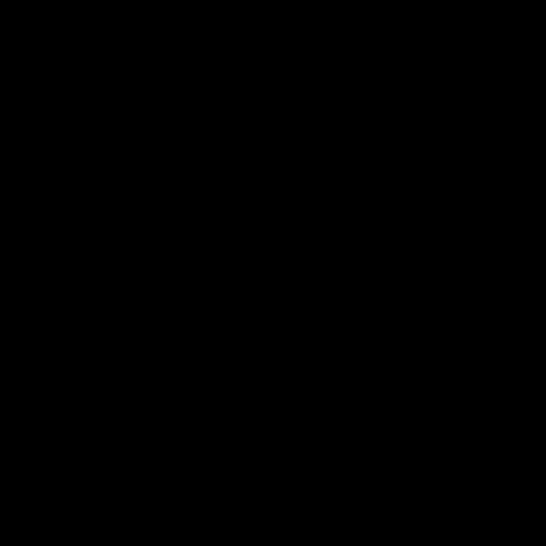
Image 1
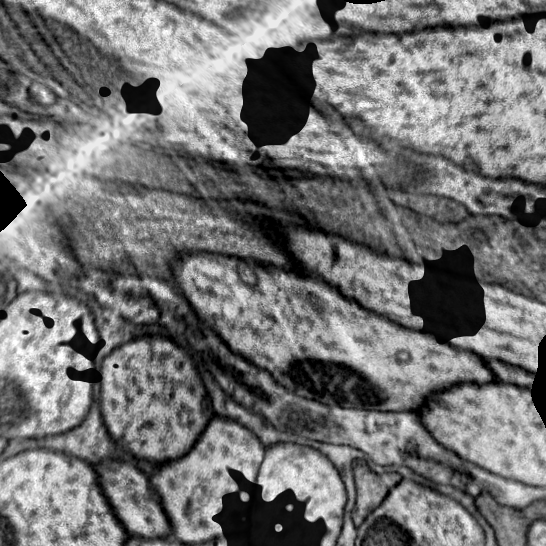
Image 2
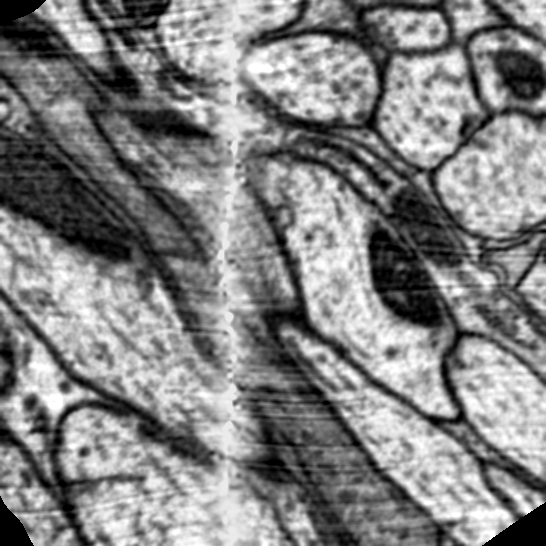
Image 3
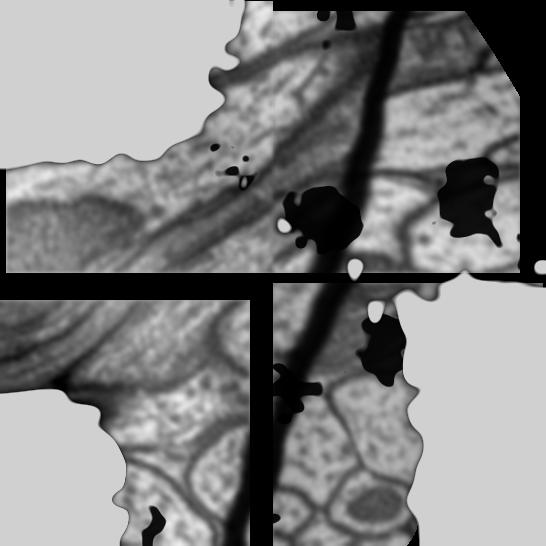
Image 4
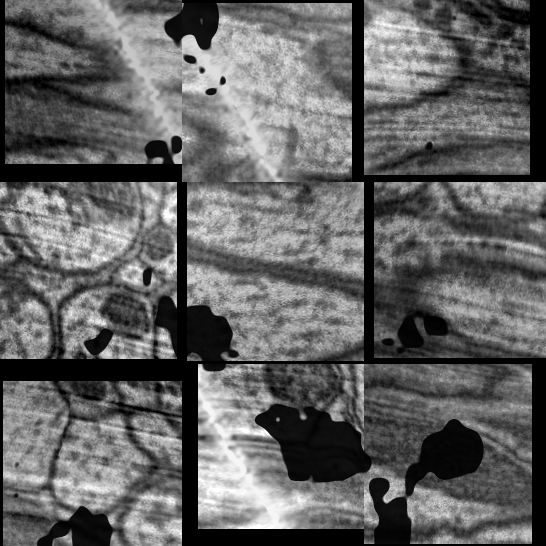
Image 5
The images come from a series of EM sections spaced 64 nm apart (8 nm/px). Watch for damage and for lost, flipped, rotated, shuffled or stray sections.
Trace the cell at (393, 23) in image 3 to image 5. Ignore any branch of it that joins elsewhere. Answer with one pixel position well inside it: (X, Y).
(151, 430)

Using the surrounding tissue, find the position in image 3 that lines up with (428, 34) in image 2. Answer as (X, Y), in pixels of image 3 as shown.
(83, 531)

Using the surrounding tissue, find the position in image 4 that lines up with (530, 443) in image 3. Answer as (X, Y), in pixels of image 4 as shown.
(514, 207)

